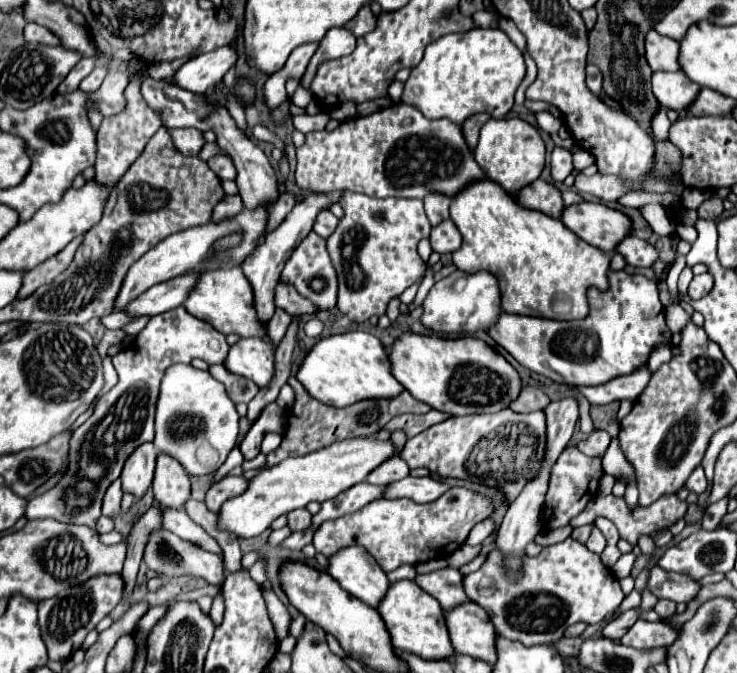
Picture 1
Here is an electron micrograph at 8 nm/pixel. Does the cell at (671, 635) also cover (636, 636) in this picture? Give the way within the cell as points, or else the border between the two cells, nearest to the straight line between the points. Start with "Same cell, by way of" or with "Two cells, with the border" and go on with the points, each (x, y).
Same cell, by way of (654, 627)

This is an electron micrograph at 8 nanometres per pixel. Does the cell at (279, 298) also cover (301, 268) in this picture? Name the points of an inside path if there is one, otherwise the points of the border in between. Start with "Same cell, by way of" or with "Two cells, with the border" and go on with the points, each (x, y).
Two cells, with the border (280, 281), (284, 281), (285, 283), (294, 286), (294, 288), (304, 298), (311, 300), (322, 311), (322, 313)

